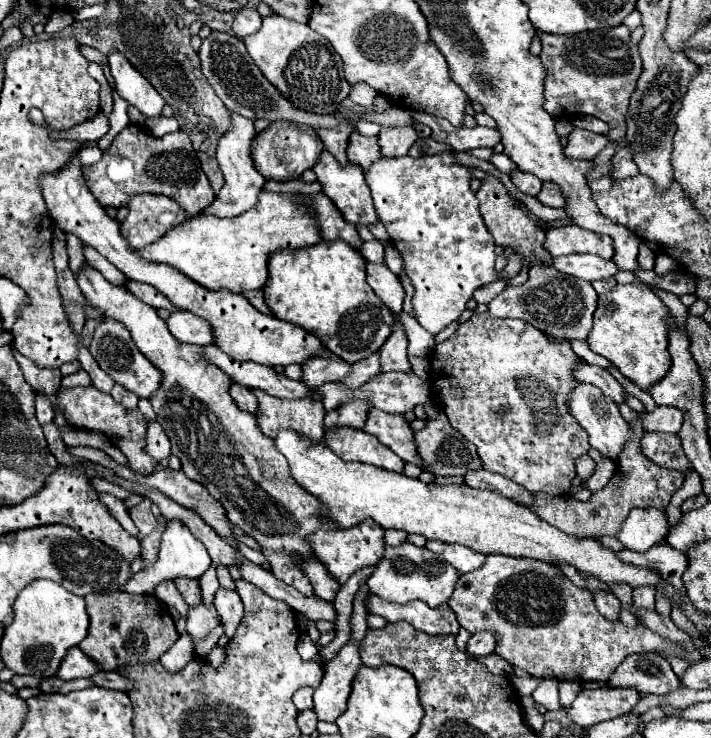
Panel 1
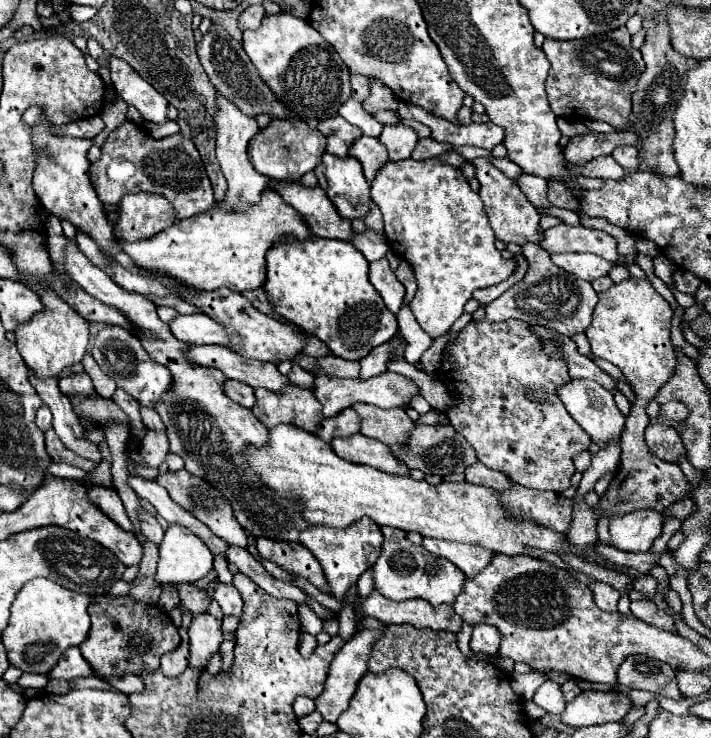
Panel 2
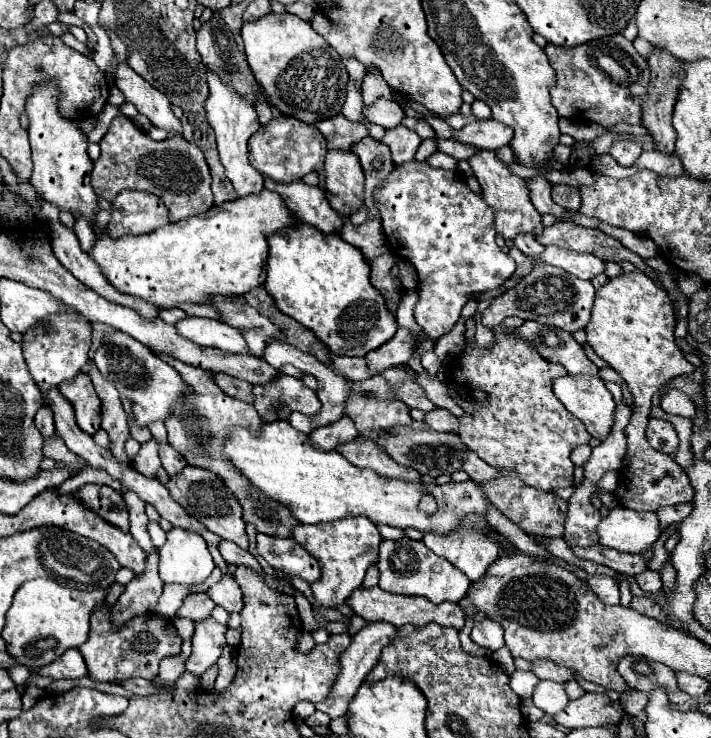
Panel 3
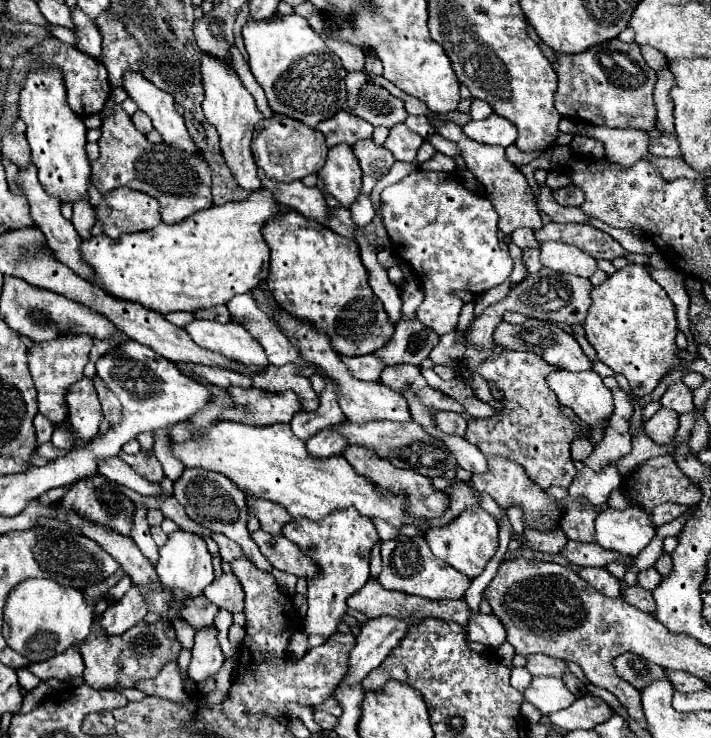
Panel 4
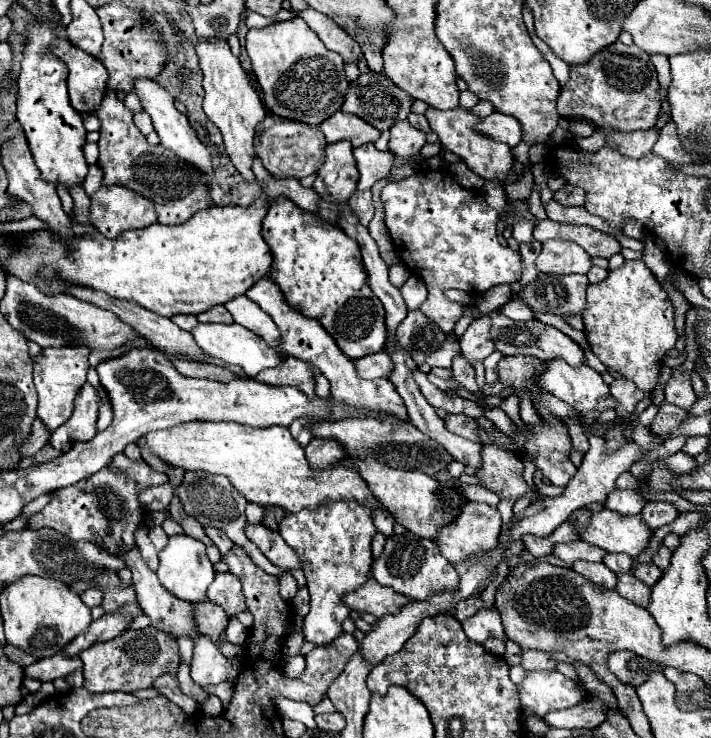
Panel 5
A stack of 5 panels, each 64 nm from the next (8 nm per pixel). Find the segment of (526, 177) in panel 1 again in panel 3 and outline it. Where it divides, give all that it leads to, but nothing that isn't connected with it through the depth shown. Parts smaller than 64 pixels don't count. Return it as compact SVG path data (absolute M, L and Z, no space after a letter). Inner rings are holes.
M532 178L532 180L526 180L528 182L528 188L530 188L530 194L532 194L532 204L538 208L540 214L552 214L556 216L558 220L568 220L568 212L566 208L560 208L552 196L550 196L550 188L552 184L546 180L546 178Z

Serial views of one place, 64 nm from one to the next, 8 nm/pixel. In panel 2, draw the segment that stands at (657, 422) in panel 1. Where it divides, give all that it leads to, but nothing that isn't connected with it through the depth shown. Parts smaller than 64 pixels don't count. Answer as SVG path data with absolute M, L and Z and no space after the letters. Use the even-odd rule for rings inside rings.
M668 400L666 404L660 406L660 422L666 426L674 426L674 422L686 418L688 418L688 406L682 404L680 400Z

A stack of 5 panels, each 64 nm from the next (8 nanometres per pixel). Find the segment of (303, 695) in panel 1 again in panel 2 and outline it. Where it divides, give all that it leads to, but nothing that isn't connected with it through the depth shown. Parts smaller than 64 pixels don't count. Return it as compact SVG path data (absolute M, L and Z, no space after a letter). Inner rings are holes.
M298 696L296 700L294 700L294 712L296 712L296 716L300 718L300 716L304 716L304 714L308 714L308 712L314 712L316 708L314 708L314 700L310 700L310 698L306 698L306 696Z

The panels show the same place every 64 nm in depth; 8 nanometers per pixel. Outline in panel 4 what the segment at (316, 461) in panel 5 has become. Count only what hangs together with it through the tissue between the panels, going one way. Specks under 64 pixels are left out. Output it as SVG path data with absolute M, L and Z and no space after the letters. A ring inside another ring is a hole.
M334 426L320 430L316 436L312 436L306 442L306 448L308 448L310 456L314 456L314 458L332 458L332 456L338 456L338 454L344 452L344 446L348 446L348 444L336 432Z

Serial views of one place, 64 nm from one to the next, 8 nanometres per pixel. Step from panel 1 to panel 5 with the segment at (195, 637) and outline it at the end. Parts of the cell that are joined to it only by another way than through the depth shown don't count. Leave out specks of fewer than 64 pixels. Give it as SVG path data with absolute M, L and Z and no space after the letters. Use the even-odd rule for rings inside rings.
M198 636L194 640L194 658L192 658L192 680L198 686L212 686L230 682L236 684L240 674L240 666L222 656L222 652L206 638Z

